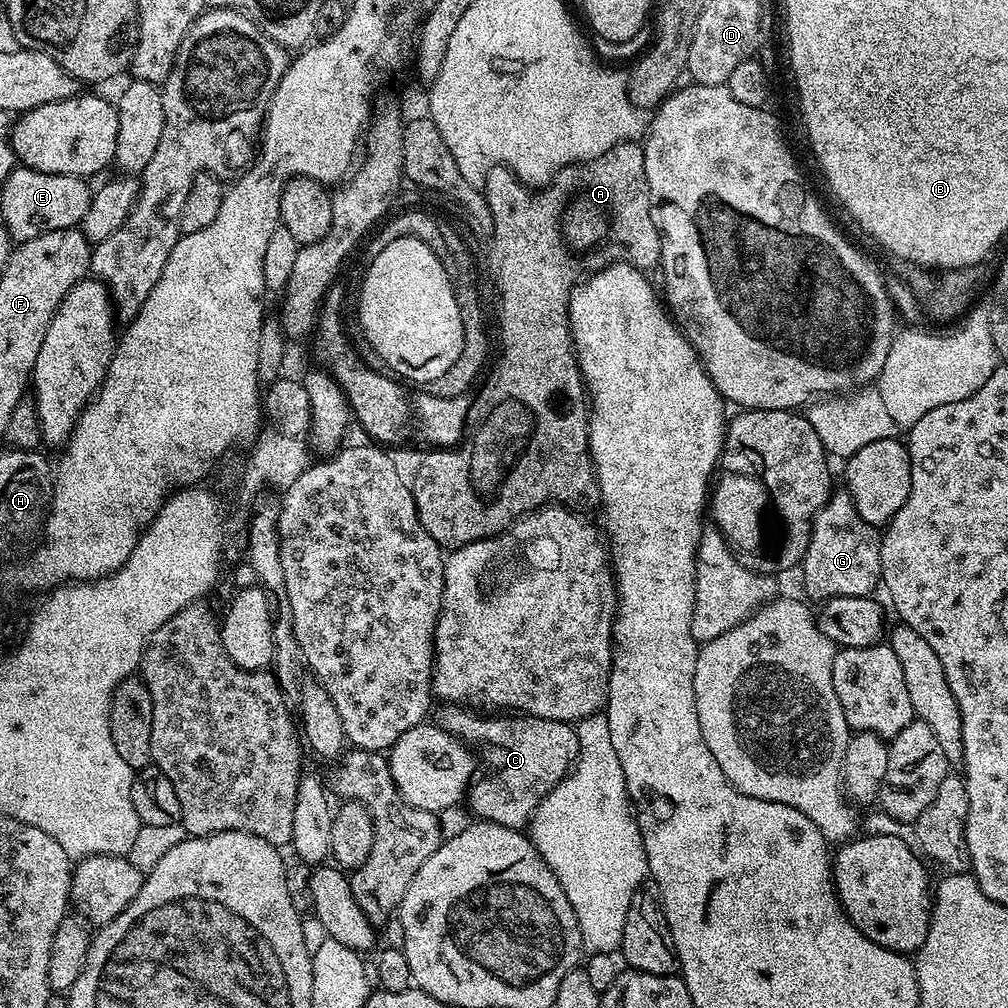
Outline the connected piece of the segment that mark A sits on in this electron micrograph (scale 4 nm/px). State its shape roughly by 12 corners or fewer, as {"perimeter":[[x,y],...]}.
{"perimeter":[[644,149],[489,168],[504,349],[411,477],[441,549],[595,509],[568,329],[660,264]]}

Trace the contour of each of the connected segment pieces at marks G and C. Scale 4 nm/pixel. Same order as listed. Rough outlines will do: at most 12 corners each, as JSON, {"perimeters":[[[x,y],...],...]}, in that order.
{"perimeters":[[[833,491],[802,553],[809,601],[872,596],[877,525]],[[430,720],[477,753],[473,817],[524,830],[579,758],[567,720]]]}

